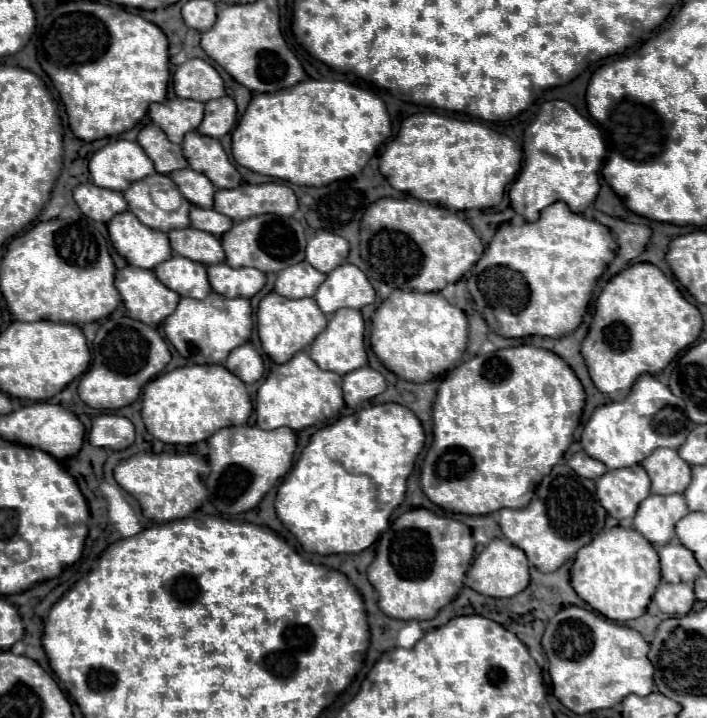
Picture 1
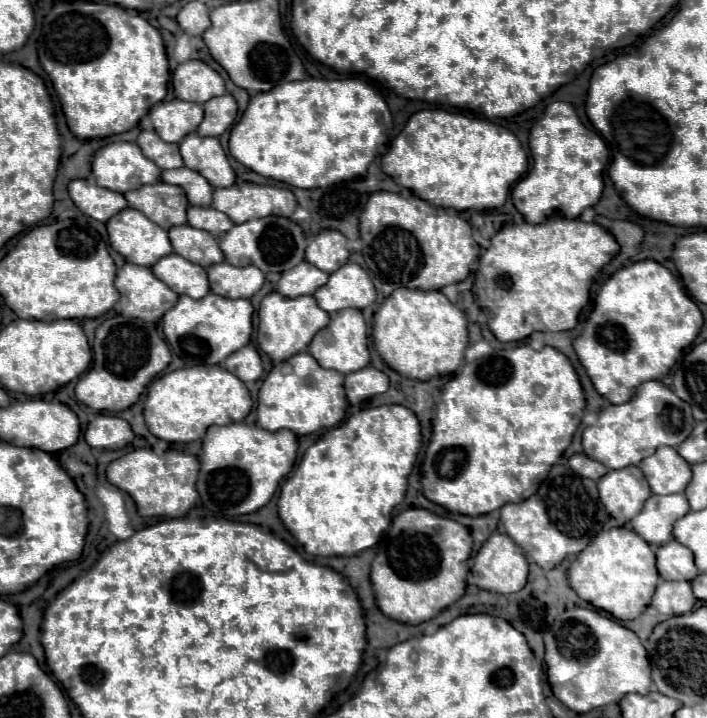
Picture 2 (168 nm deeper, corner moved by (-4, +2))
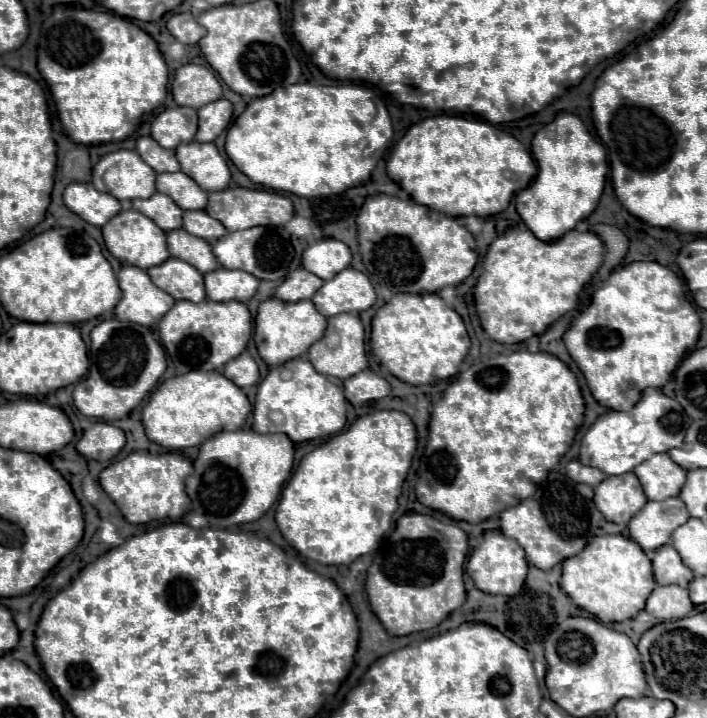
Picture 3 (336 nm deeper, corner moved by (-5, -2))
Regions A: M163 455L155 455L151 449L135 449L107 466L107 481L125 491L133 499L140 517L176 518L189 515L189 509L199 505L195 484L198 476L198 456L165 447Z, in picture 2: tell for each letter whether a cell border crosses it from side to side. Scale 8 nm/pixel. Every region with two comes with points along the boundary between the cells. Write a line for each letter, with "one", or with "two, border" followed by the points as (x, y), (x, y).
A: one

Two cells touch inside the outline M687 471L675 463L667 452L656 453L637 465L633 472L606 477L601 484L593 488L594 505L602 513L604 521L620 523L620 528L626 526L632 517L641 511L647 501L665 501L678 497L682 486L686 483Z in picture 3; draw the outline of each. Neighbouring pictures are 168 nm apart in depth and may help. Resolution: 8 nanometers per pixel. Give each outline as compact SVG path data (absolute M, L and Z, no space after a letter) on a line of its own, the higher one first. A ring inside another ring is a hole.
M667 452L656 453L633 470L649 501L678 497L686 483L687 471L675 463Z
M634 472L606 477L593 491L594 505L604 521L620 523L620 528L625 527L649 500Z

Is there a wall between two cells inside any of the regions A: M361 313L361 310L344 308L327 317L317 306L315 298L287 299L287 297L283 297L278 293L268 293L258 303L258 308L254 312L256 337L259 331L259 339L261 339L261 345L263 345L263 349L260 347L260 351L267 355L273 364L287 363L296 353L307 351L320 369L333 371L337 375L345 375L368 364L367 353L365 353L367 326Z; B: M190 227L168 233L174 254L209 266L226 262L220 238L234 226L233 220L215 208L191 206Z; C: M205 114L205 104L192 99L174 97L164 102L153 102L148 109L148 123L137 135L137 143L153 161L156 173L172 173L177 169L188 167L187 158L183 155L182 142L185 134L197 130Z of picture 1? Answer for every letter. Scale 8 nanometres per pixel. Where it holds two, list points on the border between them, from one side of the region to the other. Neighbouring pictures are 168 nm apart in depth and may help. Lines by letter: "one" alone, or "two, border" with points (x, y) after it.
A: two, border (329, 317), (326, 325), (313, 339), (307, 350)
B: two, border (190, 226), (206, 230), (219, 238)
C: two, border (148, 122), (156, 124), (171, 141), (181, 144)

